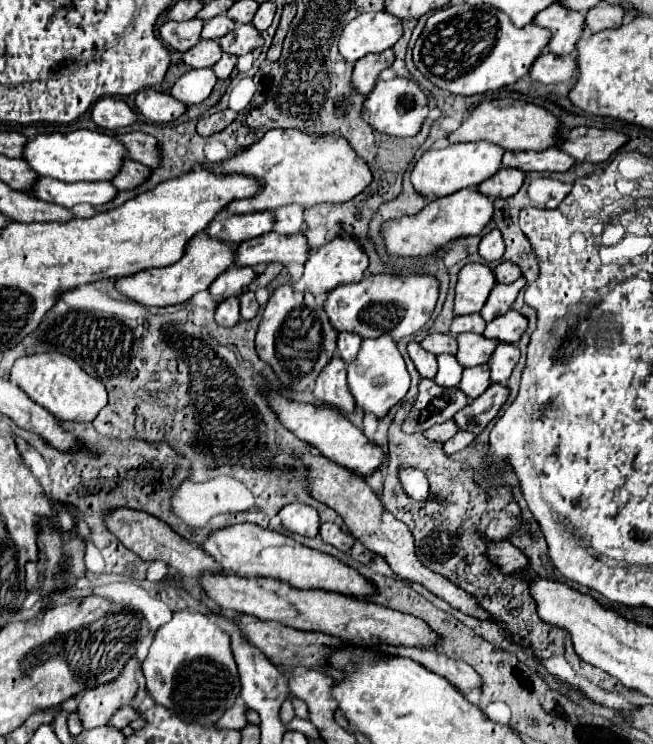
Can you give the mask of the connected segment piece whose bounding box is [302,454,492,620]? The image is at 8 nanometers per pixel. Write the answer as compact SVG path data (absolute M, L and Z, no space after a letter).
M302 454L302 460L306 466L310 466L310 494L316 500L324 502L326 506L332 506L340 516L344 516L344 524L346 524L348 532L356 540L360 540L368 550L384 556L386 562L390 564L392 572L396 572L400 578L404 578L408 582L418 582L418 584L426 586L432 594L446 600L452 608L460 610L462 614L474 616L478 620L492 620L492 616L488 616L488 612L484 612L484 608L480 608L480 602L472 600L472 596L468 596L464 590L456 588L456 584L452 584L448 578L444 578L444 576L432 572L430 568L424 568L424 564L420 564L420 558L414 552L414 540L412 540L412 532L408 530L408 526L384 510L384 506L378 500L378 496L374 494L374 490L360 476L348 472L346 468L340 468L338 464L334 464L332 460L326 460L324 456Z

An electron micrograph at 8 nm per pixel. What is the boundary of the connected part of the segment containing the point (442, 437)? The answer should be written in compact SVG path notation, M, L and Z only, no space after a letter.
M448 420L448 422L444 422L444 424L438 424L438 426L432 426L432 428L428 428L428 430L424 432L424 436L426 436L428 440L446 442L446 440L450 440L450 438L452 438L456 432L458 432L458 428L456 428L456 422L454 422L454 420Z

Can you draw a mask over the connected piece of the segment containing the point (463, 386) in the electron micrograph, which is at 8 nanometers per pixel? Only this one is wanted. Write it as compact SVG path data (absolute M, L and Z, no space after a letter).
M482 364L480 368L466 368L462 382L460 382L460 390L464 390L464 394L468 398L478 398L486 388L488 388L488 364Z

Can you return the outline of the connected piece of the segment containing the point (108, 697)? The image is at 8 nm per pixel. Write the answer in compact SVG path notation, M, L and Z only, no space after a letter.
M132 656L132 660L128 660L128 664L124 666L124 672L120 672L120 676L112 680L112 684L102 684L84 692L82 700L78 702L78 714L84 722L84 728L108 724L108 720L122 706L122 702L130 702L134 698L138 690L138 664L138 658Z

